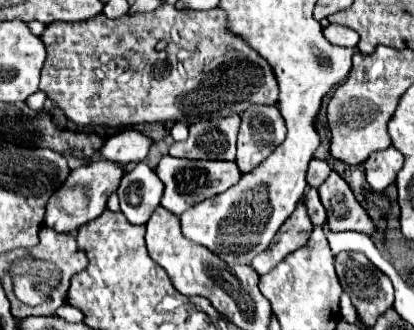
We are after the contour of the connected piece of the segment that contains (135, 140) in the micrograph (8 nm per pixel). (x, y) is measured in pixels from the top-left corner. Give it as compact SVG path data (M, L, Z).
M123 130L123 134L115 134L111 136L99 150L99 156L103 160L115 162L119 166L127 166L129 162L141 162L145 160L149 146L153 142L137 132L137 130Z

